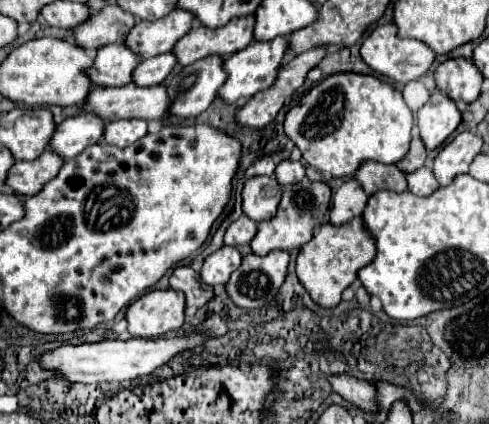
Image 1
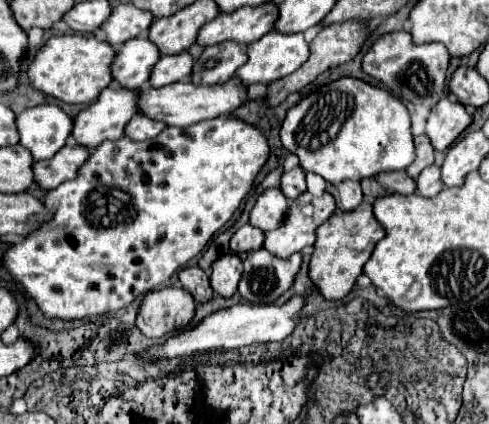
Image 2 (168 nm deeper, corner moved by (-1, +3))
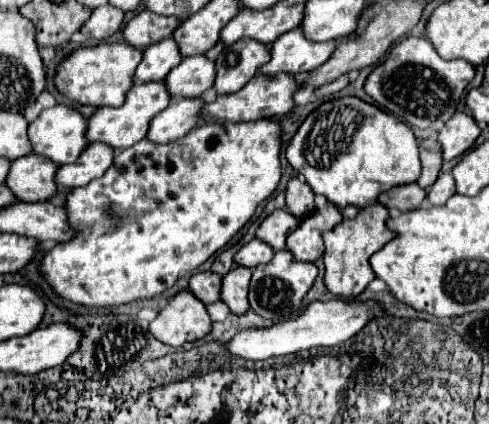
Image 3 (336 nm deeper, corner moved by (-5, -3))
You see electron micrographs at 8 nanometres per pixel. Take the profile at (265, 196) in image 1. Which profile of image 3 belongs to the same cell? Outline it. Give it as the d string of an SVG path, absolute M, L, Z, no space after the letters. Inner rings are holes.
M279 208L273 210L257 228L257 238L267 242L275 252L285 248L285 238L289 232L293 232L299 226L299 220L289 214L289 210Z

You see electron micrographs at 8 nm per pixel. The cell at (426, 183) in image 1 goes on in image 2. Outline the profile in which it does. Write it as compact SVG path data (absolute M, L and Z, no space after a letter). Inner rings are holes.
M435 164L425 168L417 178L417 192L421 196L427 196L427 198L437 196L443 188L445 188L445 184L441 180L441 170Z

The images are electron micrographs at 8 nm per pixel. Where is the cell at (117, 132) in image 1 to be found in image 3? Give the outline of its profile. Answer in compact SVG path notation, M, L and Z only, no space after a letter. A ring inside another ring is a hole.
M183 98L177 104L167 106L151 120L145 138L155 144L169 144L185 136L191 128L199 126L203 104L201 98Z

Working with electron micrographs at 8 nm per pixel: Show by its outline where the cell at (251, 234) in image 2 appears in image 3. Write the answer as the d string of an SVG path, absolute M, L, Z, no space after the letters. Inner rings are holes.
M253 238L251 242L247 242L235 254L235 262L239 266L247 266L247 268L255 268L257 264L267 264L271 258L273 258L273 248L265 242L261 242L259 238Z

